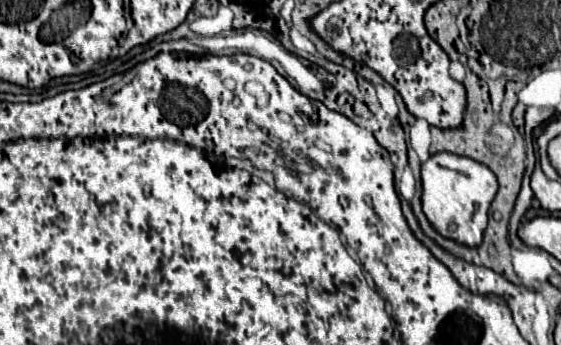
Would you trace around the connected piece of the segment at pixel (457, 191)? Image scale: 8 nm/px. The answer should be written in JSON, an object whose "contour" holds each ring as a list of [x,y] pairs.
{"contour":[[[434,153],[422,163],[422,191],[422,209],[440,235],[468,247],[482,243],[488,207],[498,191],[496,175],[486,165],[456,153]]]}

